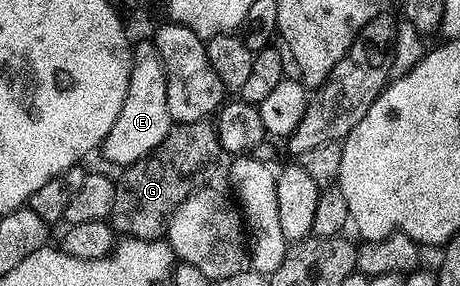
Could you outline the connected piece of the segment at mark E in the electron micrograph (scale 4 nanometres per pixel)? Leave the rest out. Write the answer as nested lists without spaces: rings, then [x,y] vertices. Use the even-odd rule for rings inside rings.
[[[152,41],[136,43],[133,46],[133,67],[131,68],[131,84],[127,84],[127,100],[123,100],[123,108],[119,108],[119,116],[115,116],[115,124],[111,124],[111,132],[102,140],[99,147],[100,153],[105,153],[105,158],[116,168],[124,168],[143,160],[169,134],[174,125],[171,112],[167,112],[167,76],[163,72],[163,60],[158,56]]]

